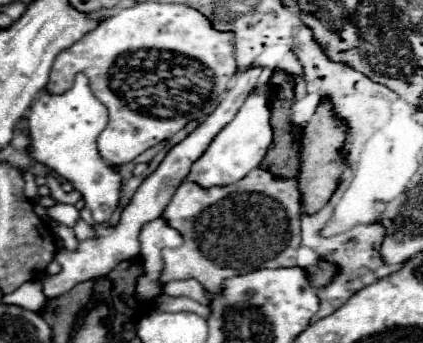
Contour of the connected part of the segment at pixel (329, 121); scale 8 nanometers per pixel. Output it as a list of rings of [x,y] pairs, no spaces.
[[[325,101],[317,107],[315,115],[311,117],[309,125],[303,131],[303,137],[299,141],[299,161],[301,169],[297,175],[299,183],[299,193],[301,193],[301,209],[307,215],[317,213],[333,195],[339,183],[339,175],[345,171],[345,161],[339,155],[339,149],[343,145],[345,137],[345,127],[333,117],[331,105]]]

